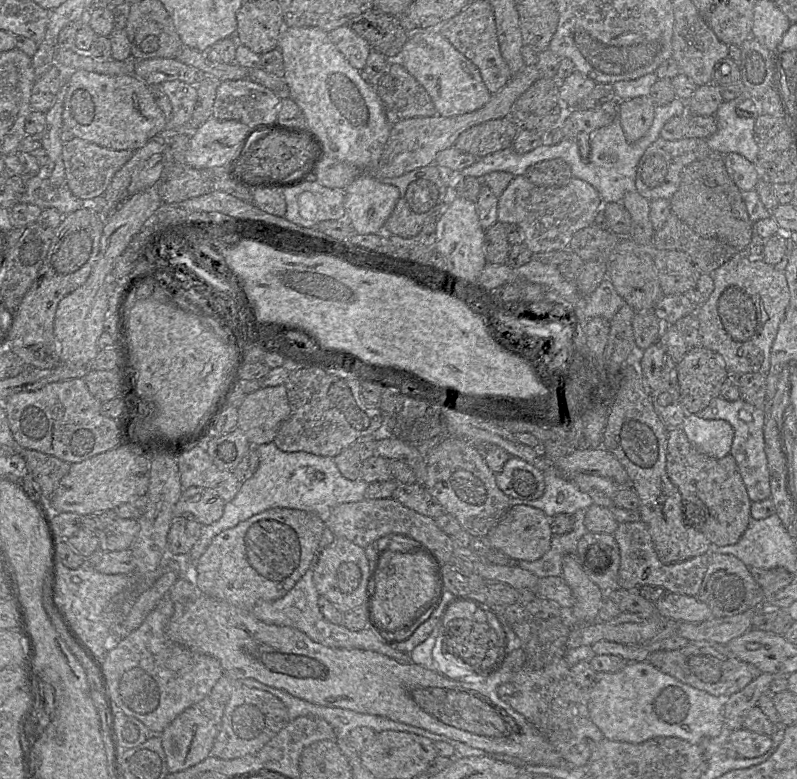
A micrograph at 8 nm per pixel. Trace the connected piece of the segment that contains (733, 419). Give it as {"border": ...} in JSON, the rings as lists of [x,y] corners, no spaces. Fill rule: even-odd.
{"border":[[[719,396],[712,399],[709,405],[697,415],[704,419],[722,419],[733,427],[734,437],[730,454],[736,461],[750,500],[758,502],[770,498],[770,476],[763,434],[765,417],[762,407],[755,407],[741,398],[728,401]]]}

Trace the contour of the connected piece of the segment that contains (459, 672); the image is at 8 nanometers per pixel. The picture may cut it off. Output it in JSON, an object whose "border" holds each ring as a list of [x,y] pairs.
{"border":[[[437,622],[430,636],[411,651],[411,661],[453,680],[473,674],[467,663],[444,651],[444,637],[445,624]]]}

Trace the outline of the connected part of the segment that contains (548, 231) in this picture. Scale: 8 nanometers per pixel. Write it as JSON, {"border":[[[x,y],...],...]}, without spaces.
{"border":[[[524,175],[515,176],[498,198],[498,221],[503,224],[517,224],[523,232],[524,242],[532,253],[565,250],[573,236],[596,223],[596,215],[604,202],[598,191],[588,182],[573,177],[560,187],[539,187]]]}

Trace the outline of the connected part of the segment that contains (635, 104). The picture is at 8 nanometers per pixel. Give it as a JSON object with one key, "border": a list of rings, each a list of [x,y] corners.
{"border":[[[649,97],[620,102],[618,117],[628,142],[636,142],[647,133],[654,119],[655,108]]]}

